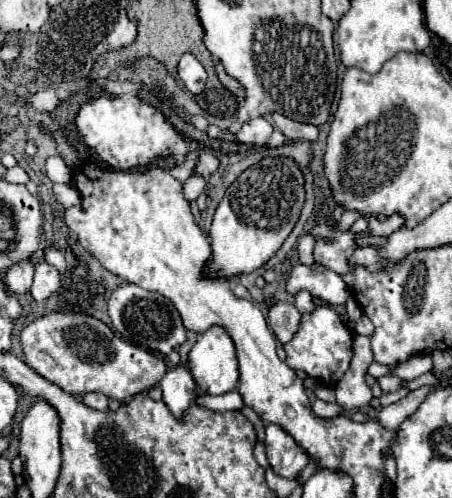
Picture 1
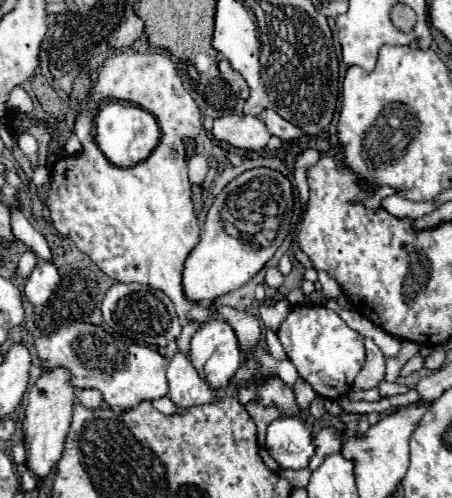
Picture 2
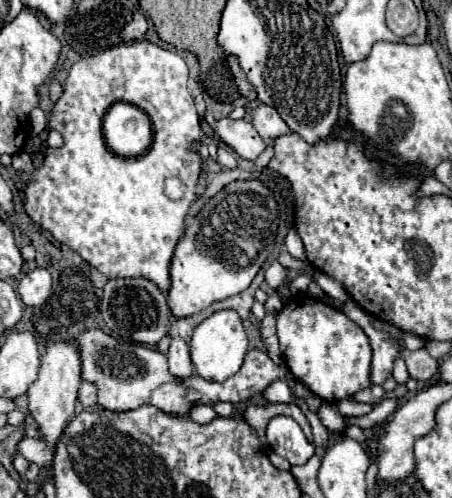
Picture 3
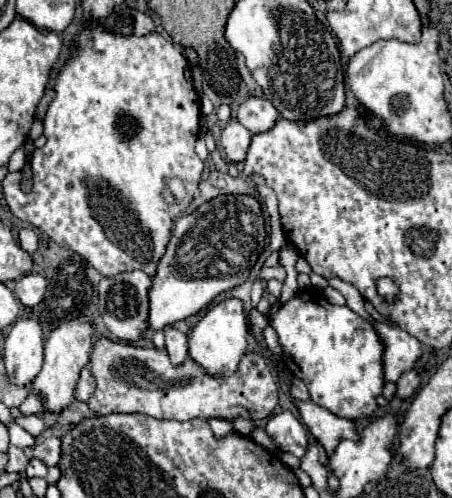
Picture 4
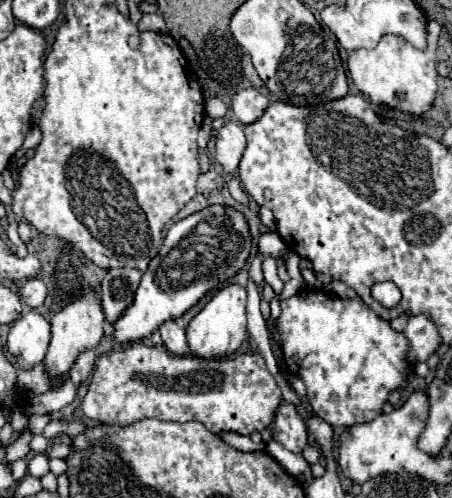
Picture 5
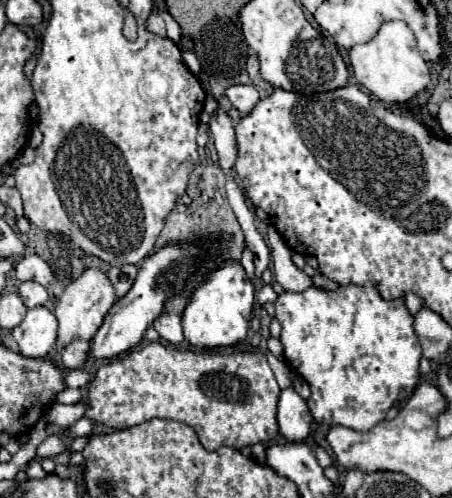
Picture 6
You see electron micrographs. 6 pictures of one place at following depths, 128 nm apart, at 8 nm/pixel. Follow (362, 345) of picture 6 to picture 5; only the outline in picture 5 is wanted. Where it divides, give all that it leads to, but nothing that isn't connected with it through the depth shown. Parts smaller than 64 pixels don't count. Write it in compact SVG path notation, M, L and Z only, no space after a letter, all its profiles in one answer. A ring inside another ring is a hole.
M306 288L296 296L282 300L282 314L276 320L276 328L280 332L286 368L304 380L312 410L334 428L348 428L380 416L382 406L388 402L388 394L404 386L406 378L412 374L412 366L406 360L408 340L404 334L394 332L390 324L376 316L360 298L342 300L328 292Z

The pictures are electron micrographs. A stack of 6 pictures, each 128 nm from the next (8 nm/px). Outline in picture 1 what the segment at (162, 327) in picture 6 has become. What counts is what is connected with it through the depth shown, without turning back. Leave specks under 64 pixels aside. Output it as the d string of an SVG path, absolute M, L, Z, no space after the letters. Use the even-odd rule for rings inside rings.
M184 366L168 370L158 382L162 390L162 400L170 412L180 420L182 414L196 402L196 384Z

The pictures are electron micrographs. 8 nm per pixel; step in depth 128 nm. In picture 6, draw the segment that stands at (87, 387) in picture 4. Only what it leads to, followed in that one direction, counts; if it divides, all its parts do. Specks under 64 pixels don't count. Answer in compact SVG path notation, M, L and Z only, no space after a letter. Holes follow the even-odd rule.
M74 340L62 352L62 362L68 370L86 368L88 360L90 360L90 342L84 342L84 340Z

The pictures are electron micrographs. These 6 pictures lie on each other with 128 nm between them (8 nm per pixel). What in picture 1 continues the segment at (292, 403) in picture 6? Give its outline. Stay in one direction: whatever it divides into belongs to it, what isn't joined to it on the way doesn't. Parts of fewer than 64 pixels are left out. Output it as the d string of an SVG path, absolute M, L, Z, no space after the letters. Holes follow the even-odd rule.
M276 424L266 426L266 454L272 470L282 478L296 478L308 464L306 452Z

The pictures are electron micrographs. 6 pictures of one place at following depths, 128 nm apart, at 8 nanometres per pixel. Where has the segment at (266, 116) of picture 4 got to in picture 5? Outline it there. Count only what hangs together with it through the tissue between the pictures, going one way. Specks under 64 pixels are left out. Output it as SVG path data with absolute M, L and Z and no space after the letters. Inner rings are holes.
M246 88L246 90L238 92L232 100L232 110L234 110L236 118L240 120L240 124L244 124L244 126L260 120L268 106L270 106L270 98L262 96L256 88Z

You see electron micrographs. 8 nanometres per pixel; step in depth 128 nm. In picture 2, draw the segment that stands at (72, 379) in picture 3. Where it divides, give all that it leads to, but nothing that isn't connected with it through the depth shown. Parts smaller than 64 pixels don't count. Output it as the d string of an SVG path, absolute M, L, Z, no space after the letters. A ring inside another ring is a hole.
M58 368L52 372L42 372L40 380L28 392L28 406L26 416L22 422L24 430L24 446L26 446L26 466L30 462L30 470L36 474L38 482L44 480L52 468L62 458L64 440L72 422L72 402L74 402L74 388L70 384L68 370Z

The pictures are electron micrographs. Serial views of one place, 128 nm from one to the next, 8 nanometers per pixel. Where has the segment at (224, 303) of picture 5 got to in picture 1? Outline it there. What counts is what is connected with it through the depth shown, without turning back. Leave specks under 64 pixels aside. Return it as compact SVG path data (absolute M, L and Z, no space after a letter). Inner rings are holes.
M220 326L208 328L204 334L198 336L198 342L188 354L188 370L198 386L200 392L218 396L234 390L238 386L238 360L236 360L236 350L234 342L228 336L228 332Z

